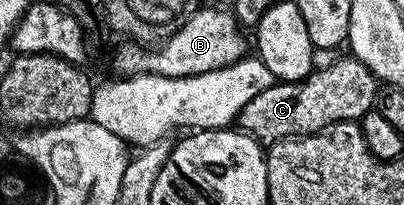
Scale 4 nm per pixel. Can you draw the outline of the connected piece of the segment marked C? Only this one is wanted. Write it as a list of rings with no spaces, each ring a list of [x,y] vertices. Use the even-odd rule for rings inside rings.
[[[341,56],[329,67],[314,69],[301,82],[274,81],[272,86],[264,88],[257,96],[252,97],[242,108],[235,122],[240,129],[251,135],[256,142],[272,144],[284,138],[300,138],[302,134],[317,134],[336,122],[355,122],[374,109],[379,93],[377,79],[360,60],[352,56]]]

